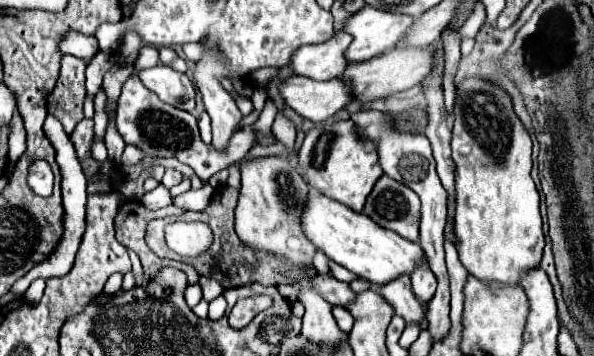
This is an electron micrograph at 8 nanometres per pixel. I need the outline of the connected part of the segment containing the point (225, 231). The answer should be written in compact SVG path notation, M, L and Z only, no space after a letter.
M226 186L224 188L216 188L214 196L212 196L212 202L210 202L210 206L208 206L206 212L184 212L180 216L172 216L170 218L172 222L178 220L206 222L212 228L212 234L214 234L212 246L209 247L207 252L200 254L198 258L192 258L190 264L194 264L196 270L202 276L216 278L224 288L236 288L236 286L246 286L246 284L254 282L259 282L264 286L292 284L292 278L286 276L286 272L288 272L291 264L285 258L272 256L261 250L252 252L250 248L246 248L246 250L242 248L242 242L238 240L234 228L234 211L237 200L238 192L236 190L228 190Z

